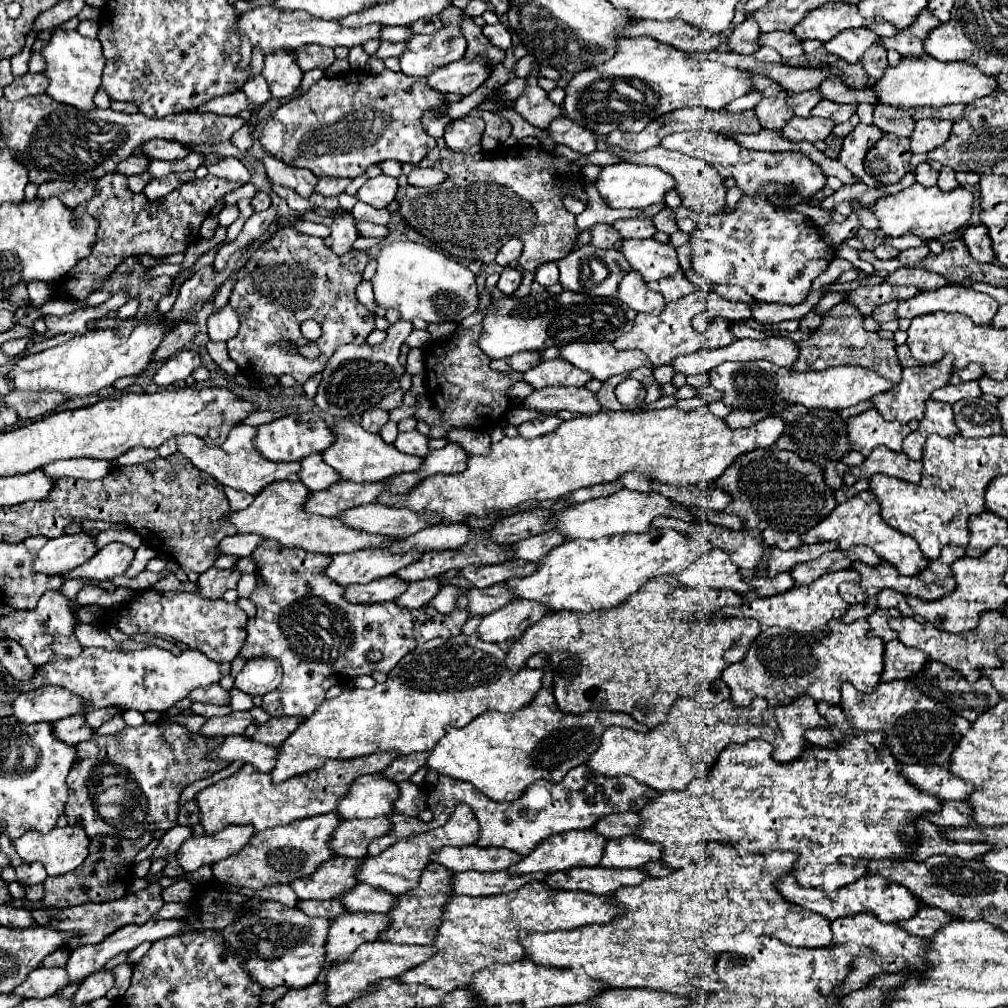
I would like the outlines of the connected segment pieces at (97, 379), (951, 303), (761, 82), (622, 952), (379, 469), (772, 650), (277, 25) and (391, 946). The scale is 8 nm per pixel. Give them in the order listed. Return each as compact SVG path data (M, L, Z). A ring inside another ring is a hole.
M159 309L143 319L129 317L117 329L97 329L87 335L77 335L63 345L21 359L7 375L7 381L23 391L61 391L67 397L85 397L113 385L121 377L139 375L149 365L157 345L175 325L177 321L167 319Z
M947 285L937 291L923 291L917 297L899 301L897 315L913 319L935 311L963 313L977 323L991 323L999 305L993 297L965 285Z
M761 75L753 77L753 85L757 91L763 93L763 101L755 107L761 125L771 131L781 131L783 125L795 115L793 109L789 109L787 105L789 93L775 81L769 81L767 77Z
M767 853L767 855L761 855L761 865L759 863L751 863L751 865L741 865L741 863L719 863L717 859L705 859L705 861L699 861L699 863L691 863L689 867L685 869L677 869L673 873L669 873L667 877L649 877L645 879L641 885L637 887L621 887L611 899L615 899L617 903L621 903L623 907L627 907L627 913L621 917L621 923L617 923L617 927L613 929L611 923L609 925L587 925L587 927L577 927L573 931L549 931L549 933L529 933L529 935L521 935L521 945L527 949L527 957L537 963L537 965L545 965L545 967L583 967L587 971L589 977L593 979L599 979L603 981L607 987L611 989L619 989L619 987L645 987L645 989L657 989L657 991L669 991L669 993L677 993L677 995L689 995L693 991L693 985L691 985L691 979L703 979L703 991L717 991L721 989L719 981L715 979L717 975L717 963L719 963L719 957L725 955L725 953L741 953L741 955L747 955L749 949L751 949L751 943L757 939L757 937L763 937L763 935L769 935L769 937L775 937L777 941L785 943L785 945L797 945L797 947L811 947L811 949L817 949L817 947L825 947L825 945L833 945L833 937L831 937L831 929L829 929L829 919L827 917L821 917L817 913L811 913L807 909L801 909L799 905L793 905L789 901L785 901L781 897L781 893L777 893L777 877L783 877L787 873L791 873L793 865L797 861L797 853Z
M349 419L337 421L333 425L333 433L335 433L335 443L323 451L323 461L327 465L331 465L341 475L341 479L357 481L357 483L361 483L361 481L383 481L383 479L393 477L397 473L415 471L421 467L421 457L399 453L395 449L395 445L385 443L379 435L365 431L355 421L349 421Z
M857 619L853 623L831 621L829 637L815 637L811 633L799 635L793 631L781 631L777 635L761 635L749 649L745 661L733 663L723 671L723 681L731 689L731 699L737 705L747 707L755 697L767 699L769 705L789 705L801 695L837 705L841 701L841 685L849 681L857 691L871 693L881 683L881 665L885 643L879 637L871 637L869 621Z
M271 5L265 7L255 7L249 9L241 15L241 21L237 25L237 33L247 35L251 39L251 45L257 45L263 49L263 53L271 53L277 49L299 49L301 45L323 45L323 47L355 47L355 45L363 45L371 39L377 39L377 33L381 33L383 25L363 25L363 27L341 27L339 21L325 21L319 17L313 17L305 11L289 11L289 13L281 13L281 9L273 9Z
M385 941L365 943L351 957L347 957L347 961L335 963L329 967L325 1001L333 1007L347 1005L349 1001L353 1001L353 997L361 997L361 993L367 993L369 989L373 989L377 981L387 979L387 977L391 979L399 977L403 971L409 971L421 965L423 961L427 961L435 951L437 947L433 945L395 945L395 943L385 943Z

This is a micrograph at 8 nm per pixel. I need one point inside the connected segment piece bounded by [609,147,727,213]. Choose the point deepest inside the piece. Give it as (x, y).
(703, 190)

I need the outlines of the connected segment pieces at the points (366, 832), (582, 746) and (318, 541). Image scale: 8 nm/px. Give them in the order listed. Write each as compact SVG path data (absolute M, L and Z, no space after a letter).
M377 817L373 821L343 821L331 839L331 849L343 857L365 857L369 841L383 837L393 829L391 821Z
M543 687L535 697L535 701L531 701L531 705L523 707L521 711L513 711L507 715L499 711L487 711L461 729L449 729L443 735L443 739L437 743L437 747L431 751L427 759L427 767L435 769L441 775L475 785L483 795L487 795L493 801L515 801L523 795L523 791L531 783L539 779L547 779L551 783L563 781L567 771L589 761L589 757L597 751L597 745L601 743L603 729L611 725L621 725L635 731L649 731L649 727L637 723L633 717L625 713L609 713L609 711L587 711L583 715L561 713L561 709L553 699L551 687Z
M275 481L267 485L253 503L237 513L231 513L231 523L237 527L237 533L257 533L265 539L275 539L285 547L301 547L311 553L325 553L325 555L337 555L337 553L353 553L367 547L377 547L381 541L389 541L389 537L383 535L369 535L357 529L347 527L335 517L323 517L323 515L311 515L305 511L305 501L309 497L309 489L303 483L293 481Z

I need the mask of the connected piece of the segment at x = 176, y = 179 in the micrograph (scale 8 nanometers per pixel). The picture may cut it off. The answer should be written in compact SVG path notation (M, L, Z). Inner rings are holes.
M185 171L185 173L169 173L165 177L157 177L157 179L151 179L147 183L147 187L143 189L143 193L147 195L147 199L151 201L159 201L161 197L167 197L173 189L181 187L183 183L187 183L189 179L193 179L195 173L193 171Z

